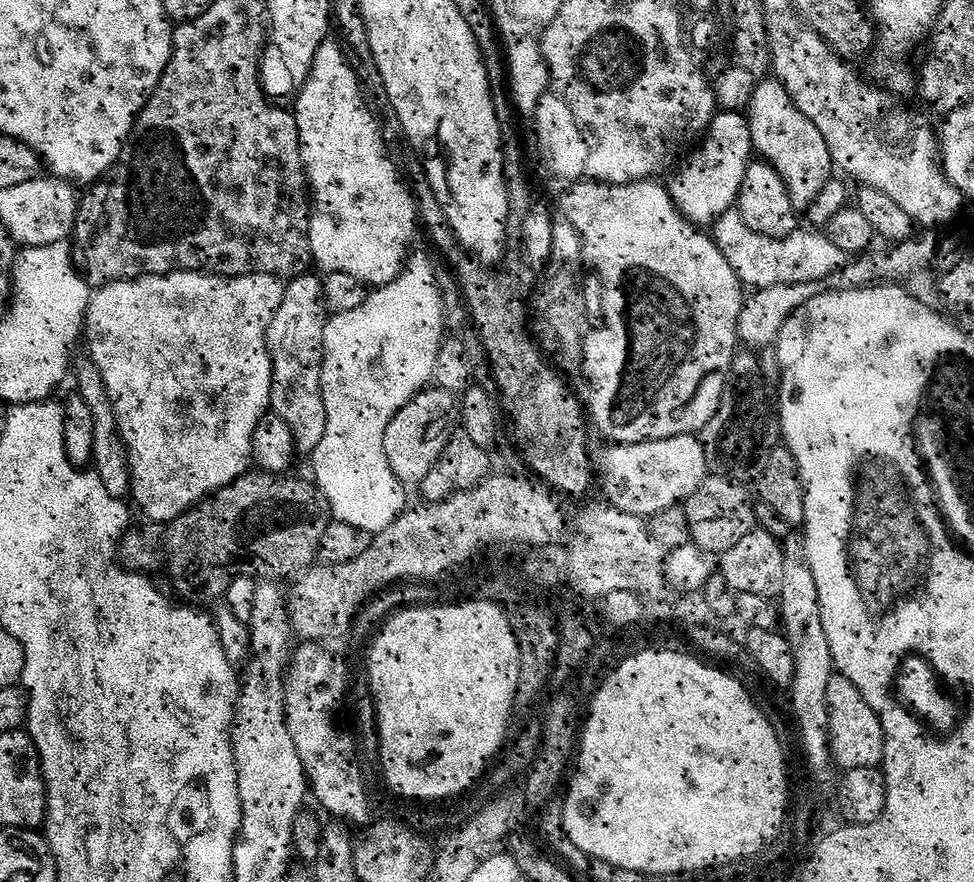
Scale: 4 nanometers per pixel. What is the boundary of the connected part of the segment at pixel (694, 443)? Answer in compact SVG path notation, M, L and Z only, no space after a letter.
M695 435L667 436L657 440L643 440L633 444L605 443L605 448L600 448L591 453L590 472L594 477L594 484L600 487L600 492L605 496L611 507L625 512L626 514L647 518L653 516L663 508L677 507L681 502L688 499L688 495L698 485L703 484L709 475L704 457L704 448Z

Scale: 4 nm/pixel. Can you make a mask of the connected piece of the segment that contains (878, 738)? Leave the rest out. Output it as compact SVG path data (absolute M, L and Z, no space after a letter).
M839 674L830 676L826 682L825 702L828 707L828 746L831 759L841 764L841 769L874 768L884 758L884 731L880 719L870 710L866 698L850 682Z

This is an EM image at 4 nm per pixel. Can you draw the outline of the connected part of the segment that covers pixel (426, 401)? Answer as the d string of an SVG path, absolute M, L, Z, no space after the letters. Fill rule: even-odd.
M428 386L416 393L390 418L390 426L386 426L386 434L382 438L382 446L386 450L386 462L390 462L390 470L394 470L394 478L405 486L419 485L426 474L430 474L430 466L442 454L448 441L454 435L452 420L458 416L458 400L453 393L439 386Z

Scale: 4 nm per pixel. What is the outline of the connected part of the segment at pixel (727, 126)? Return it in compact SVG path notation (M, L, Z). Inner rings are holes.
M736 110L717 111L699 144L686 162L679 165L680 170L671 173L672 181L667 181L666 187L677 212L685 220L696 226L708 226L735 205L740 192L742 174L752 150L747 117Z

